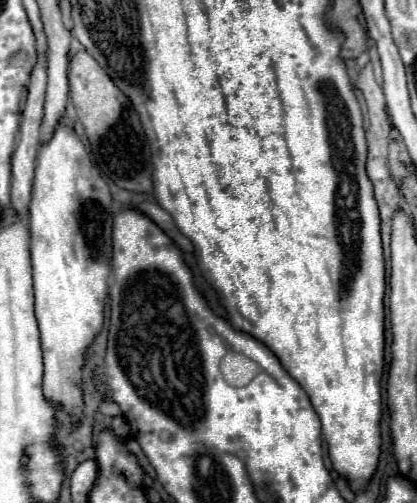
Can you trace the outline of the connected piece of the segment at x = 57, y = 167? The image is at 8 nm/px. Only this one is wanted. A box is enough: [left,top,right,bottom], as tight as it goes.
[28,119,112,417]

